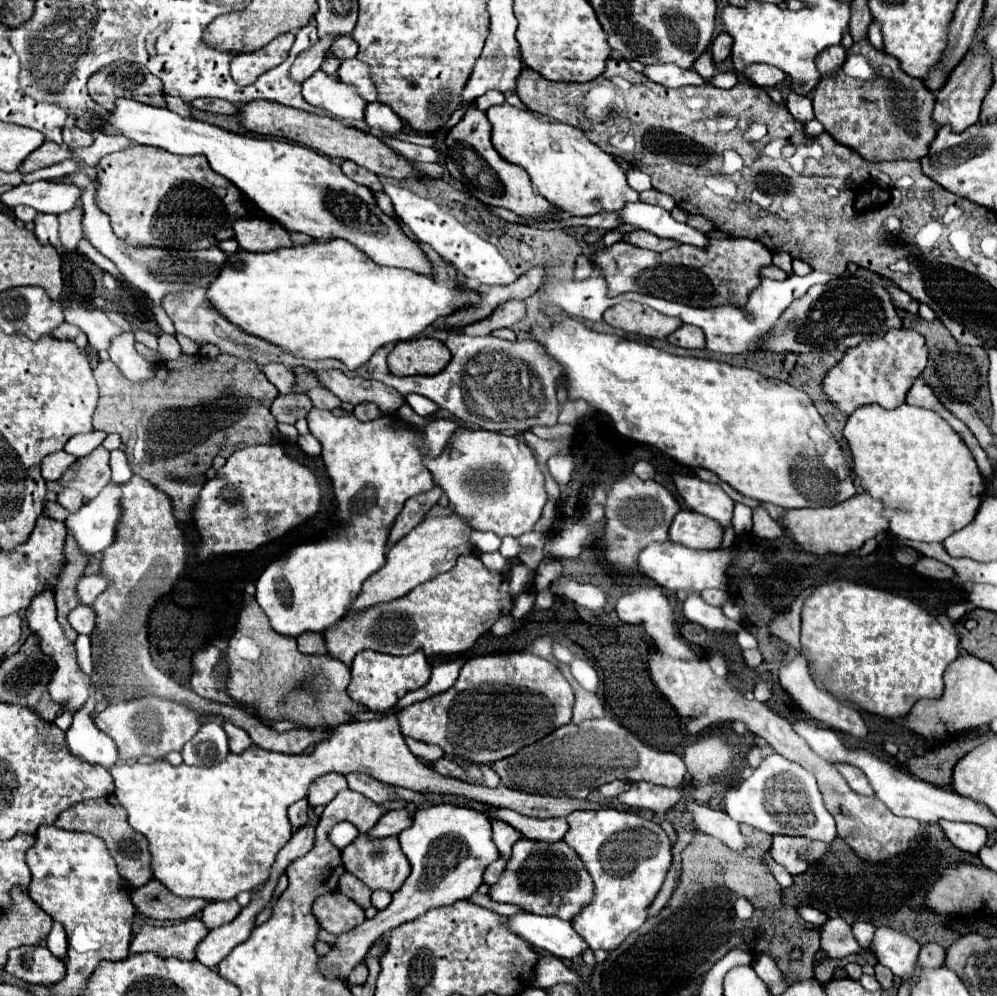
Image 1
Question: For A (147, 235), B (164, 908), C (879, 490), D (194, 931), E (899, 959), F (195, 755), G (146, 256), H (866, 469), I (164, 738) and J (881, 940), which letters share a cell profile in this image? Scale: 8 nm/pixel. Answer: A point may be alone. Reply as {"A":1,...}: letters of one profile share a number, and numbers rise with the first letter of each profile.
{"A":1,"B":2,"C":3,"D":4,"E":5,"F":6,"G":7,"H":3,"I":8,"J":5}

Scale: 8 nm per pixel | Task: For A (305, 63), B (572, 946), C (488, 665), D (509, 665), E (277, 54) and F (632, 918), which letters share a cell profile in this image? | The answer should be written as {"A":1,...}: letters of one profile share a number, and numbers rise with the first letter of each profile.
{"A":1,"B":2,"C":3,"D":3,"E":4,"F":5}

